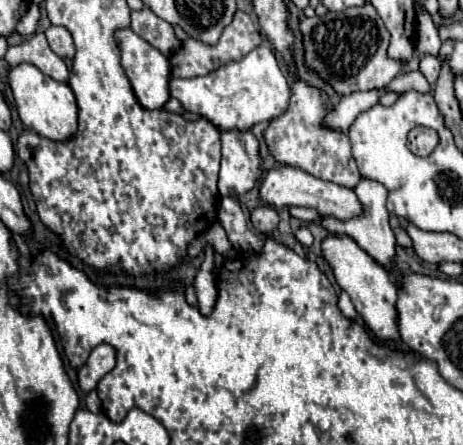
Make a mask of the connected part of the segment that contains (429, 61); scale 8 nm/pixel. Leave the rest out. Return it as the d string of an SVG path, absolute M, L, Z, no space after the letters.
M423 55L421 57L421 63L419 63L419 71L425 75L425 79L435 85L437 77L439 77L439 71L441 71L441 61L433 55Z

